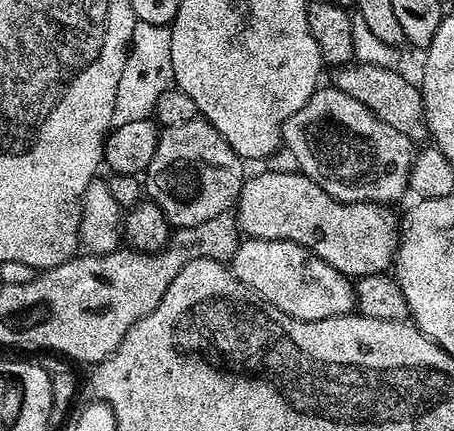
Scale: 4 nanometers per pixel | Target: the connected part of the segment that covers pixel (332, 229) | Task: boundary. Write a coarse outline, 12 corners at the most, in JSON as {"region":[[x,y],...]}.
{"region":[[300,172],[241,187],[245,238],[299,244],[350,280],[386,273],[399,214]]}

